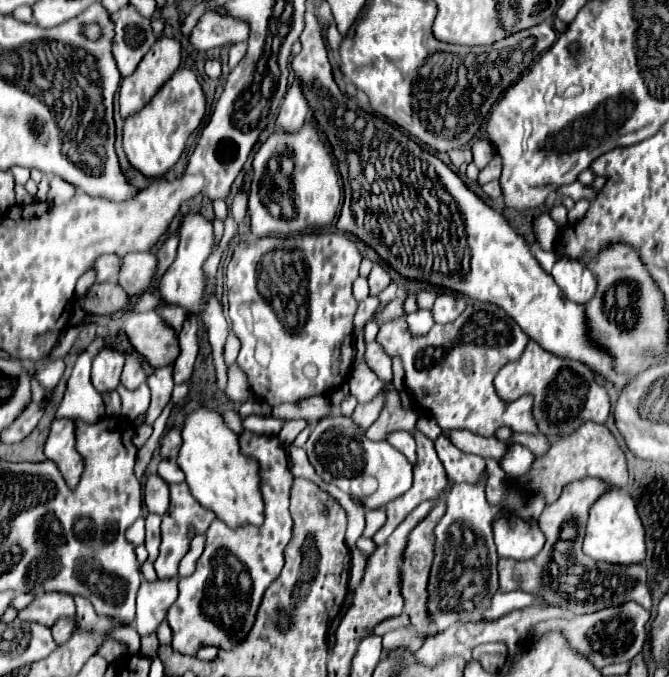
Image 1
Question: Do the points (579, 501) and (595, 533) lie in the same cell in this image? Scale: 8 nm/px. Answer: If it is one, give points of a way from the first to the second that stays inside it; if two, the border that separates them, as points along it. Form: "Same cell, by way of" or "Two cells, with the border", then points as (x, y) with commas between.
Two cells, with the border (611, 486), (589, 509), (589, 516), (587, 517), (585, 527), (585, 540), (582, 548), (590, 558), (596, 559), (598, 562), (621, 564)

